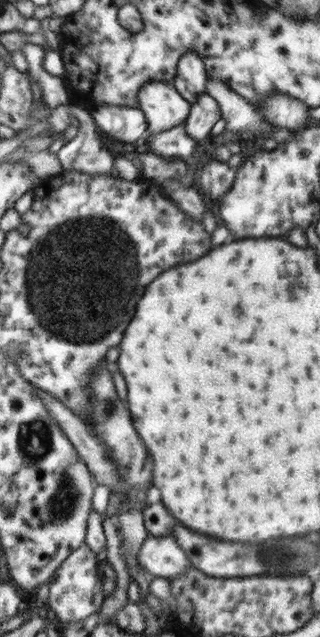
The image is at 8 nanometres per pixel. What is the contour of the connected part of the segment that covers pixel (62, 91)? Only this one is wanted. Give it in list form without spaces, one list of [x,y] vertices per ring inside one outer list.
[[[26,43],[23,47],[24,56],[28,63],[27,72],[38,91],[39,103],[49,108],[61,107],[70,103],[70,95],[65,79],[62,76],[51,75],[45,69],[45,51],[39,45]]]

